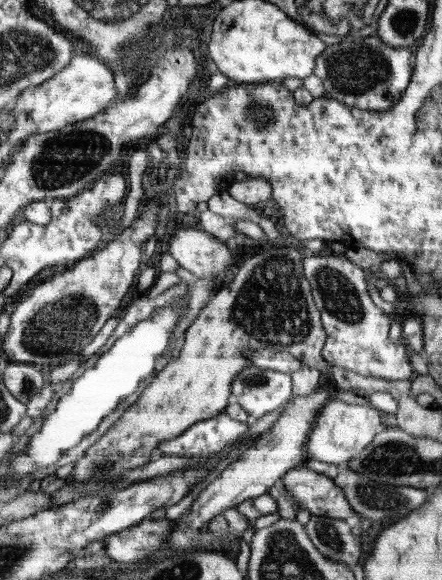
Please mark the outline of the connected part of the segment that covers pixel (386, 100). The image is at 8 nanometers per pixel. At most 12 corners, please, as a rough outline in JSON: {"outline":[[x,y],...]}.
{"outline":[[374,36],[330,45],[314,73],[327,96],[366,111],[396,105],[412,51]]}

